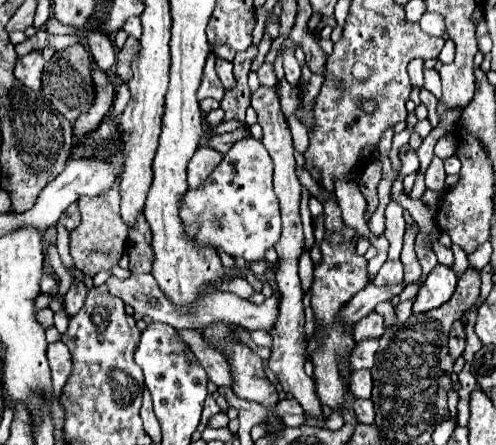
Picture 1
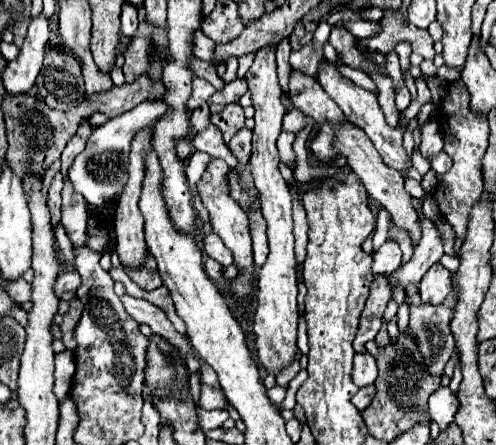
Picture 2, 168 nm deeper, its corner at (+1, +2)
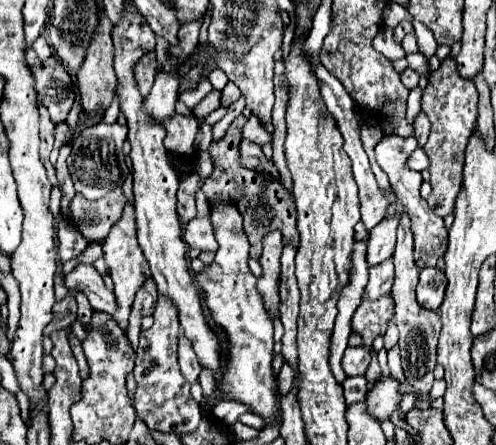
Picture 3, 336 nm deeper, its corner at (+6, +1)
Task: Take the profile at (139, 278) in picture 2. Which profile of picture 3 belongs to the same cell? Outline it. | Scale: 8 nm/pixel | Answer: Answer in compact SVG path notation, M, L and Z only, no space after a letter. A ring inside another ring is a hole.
M149 277L149 281L145 281L145 285L141 285L141 289L135 295L133 301L133 309L131 309L131 317L129 317L129 329L127 329L127 337L133 343L133 349L137 351L139 345L139 333L141 333L141 319L147 315L153 315L155 303L157 303L157 285L155 281Z

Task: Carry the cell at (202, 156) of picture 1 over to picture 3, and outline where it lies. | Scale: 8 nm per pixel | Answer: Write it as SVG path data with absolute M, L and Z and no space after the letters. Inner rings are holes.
M217 201L217 205L211 205L211 225L215 229L215 239L219 243L215 261L211 265L205 267L203 273L197 275L197 285L199 289L203 289L205 293L205 303L211 309L211 315L215 319L217 325L221 325L229 337L229 365L227 365L227 373L221 381L221 389L223 395L227 399L235 399L239 403L245 403L253 409L253 413L263 415L269 423L277 419L277 411L275 411L275 377L273 377L273 369L271 369L271 361L273 361L273 323L265 313L261 295L255 289L257 277L251 273L247 259L249 259L249 241L245 237L243 231L243 221L241 221L241 213L237 211L235 205L229 205L225 201Z

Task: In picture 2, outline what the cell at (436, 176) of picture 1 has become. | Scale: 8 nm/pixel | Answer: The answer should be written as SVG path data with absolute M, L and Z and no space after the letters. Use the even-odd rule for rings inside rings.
M428 120L422 126L422 134L420 134L420 152L424 158L434 156L442 150L444 146L444 136L442 136L442 128L438 126L438 122Z

